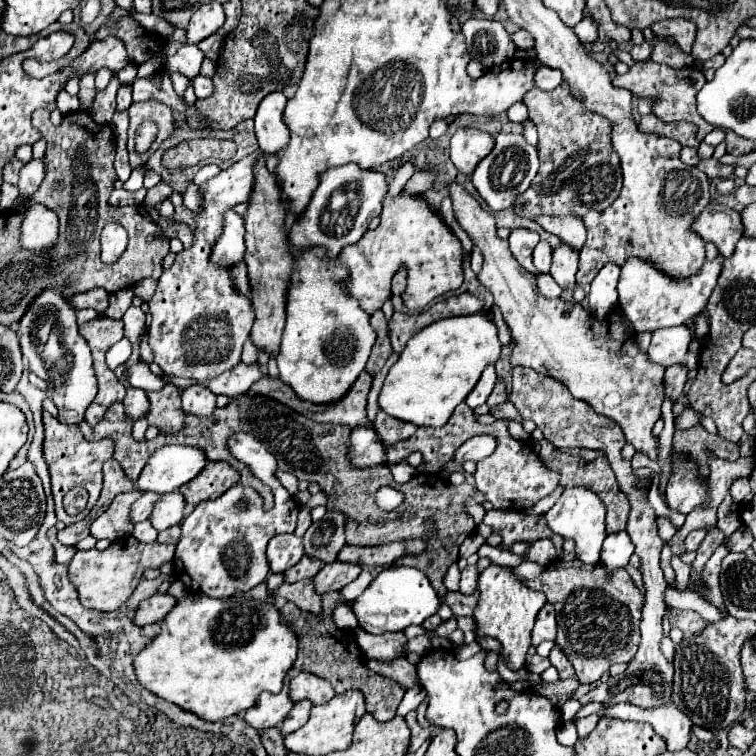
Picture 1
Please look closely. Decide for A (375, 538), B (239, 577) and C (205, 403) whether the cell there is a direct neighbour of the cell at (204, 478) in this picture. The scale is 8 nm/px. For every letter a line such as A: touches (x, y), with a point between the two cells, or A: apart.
A: touches (218, 460)
B: touches (218, 496)
C: apart

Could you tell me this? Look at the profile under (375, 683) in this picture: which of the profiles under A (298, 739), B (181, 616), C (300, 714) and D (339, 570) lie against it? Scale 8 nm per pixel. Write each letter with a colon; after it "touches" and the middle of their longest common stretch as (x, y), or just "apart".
A: touches (357, 690)
B: touches (295, 632)
C: apart
D: touches (329, 591)

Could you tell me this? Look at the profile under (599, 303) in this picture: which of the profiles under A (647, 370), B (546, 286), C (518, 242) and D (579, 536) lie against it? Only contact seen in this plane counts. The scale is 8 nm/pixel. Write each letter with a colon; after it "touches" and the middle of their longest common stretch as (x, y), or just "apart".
A: touches (600, 318)
B: apart
C: apart
D: apart

